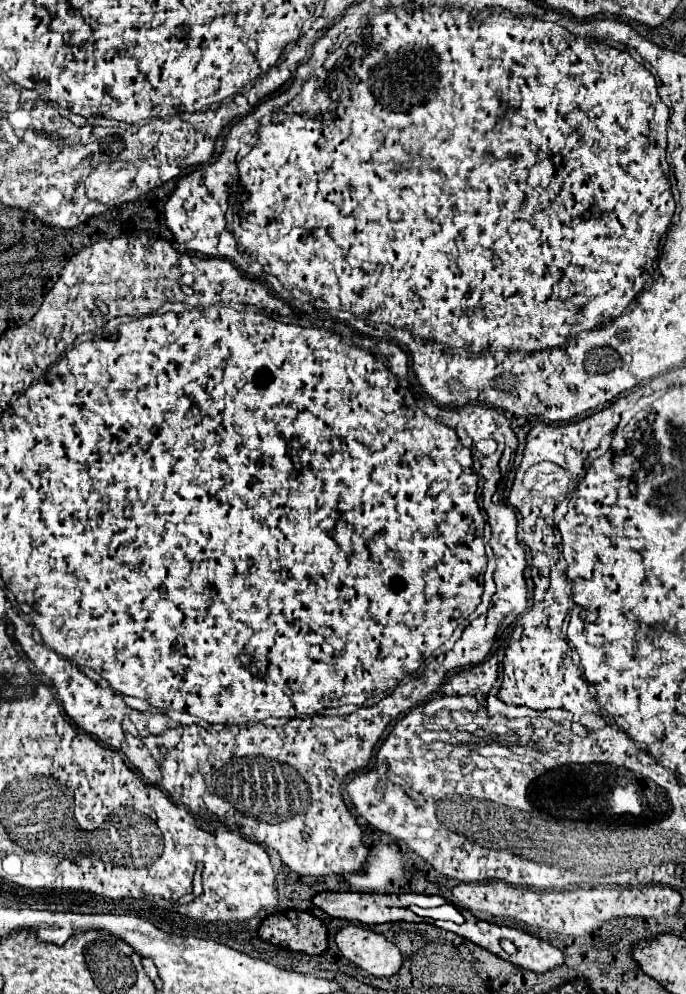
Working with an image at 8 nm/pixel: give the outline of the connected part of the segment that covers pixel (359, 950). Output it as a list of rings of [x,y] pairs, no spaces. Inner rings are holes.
[[[352,924],[342,926],[336,932],[334,942],[350,962],[358,964],[378,978],[394,976],[402,966],[400,950],[382,934],[376,934],[372,930]]]

